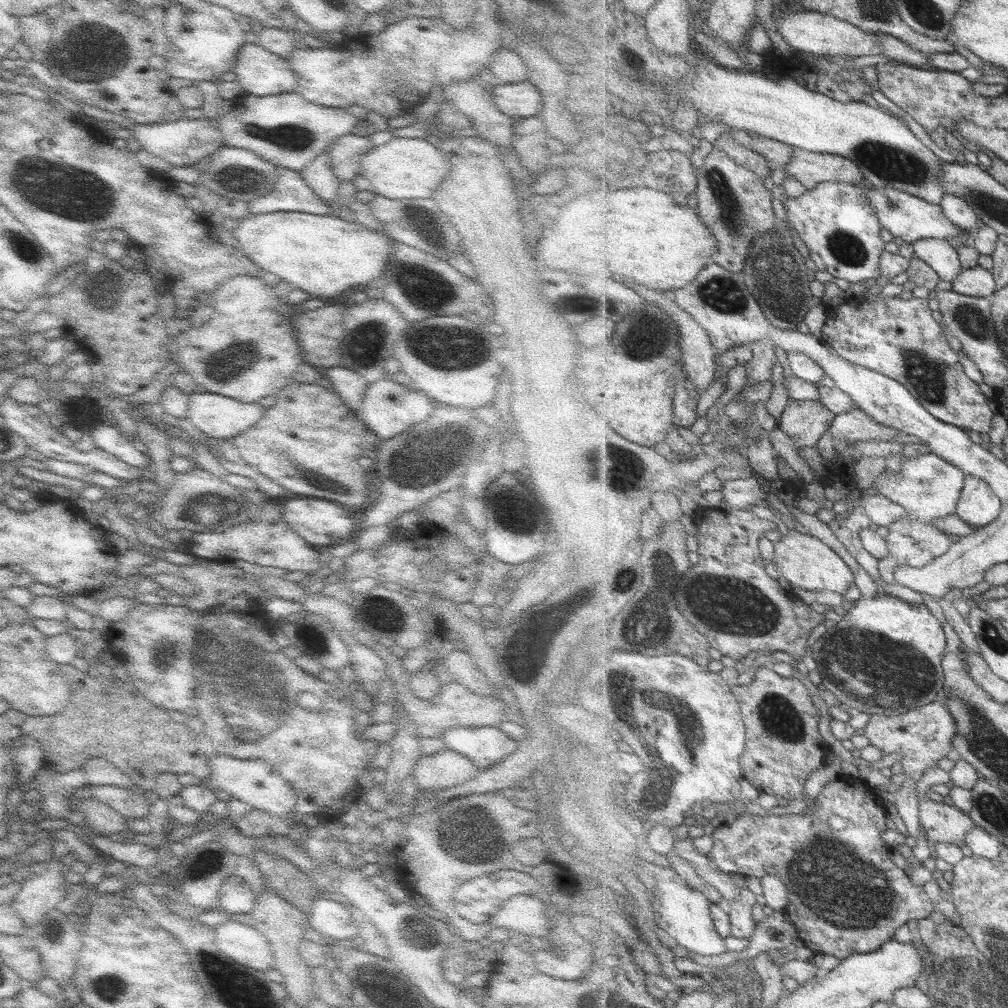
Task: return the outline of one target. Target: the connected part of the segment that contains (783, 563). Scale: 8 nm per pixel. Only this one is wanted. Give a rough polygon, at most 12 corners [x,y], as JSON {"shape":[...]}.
{"shape":[[791,524],[774,565],[791,588],[846,595],[853,567]]}

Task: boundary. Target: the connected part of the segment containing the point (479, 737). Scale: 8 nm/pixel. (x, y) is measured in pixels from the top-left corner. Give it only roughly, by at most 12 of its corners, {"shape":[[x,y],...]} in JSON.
{"shape":[[452,728],[447,748],[466,754],[479,771],[517,749],[501,728]]}

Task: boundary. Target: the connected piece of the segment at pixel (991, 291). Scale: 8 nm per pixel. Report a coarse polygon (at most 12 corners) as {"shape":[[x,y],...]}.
{"shape":[[964,269],[953,290],[976,298],[998,293],[992,270]]}

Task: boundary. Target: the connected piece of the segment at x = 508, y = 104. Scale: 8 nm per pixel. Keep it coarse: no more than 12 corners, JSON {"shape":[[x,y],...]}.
{"shape":[[530,79],[490,87],[500,110],[517,120],[542,110]]}

